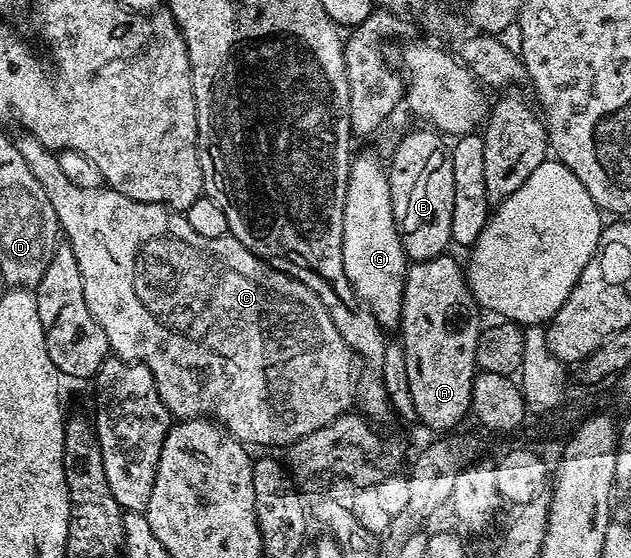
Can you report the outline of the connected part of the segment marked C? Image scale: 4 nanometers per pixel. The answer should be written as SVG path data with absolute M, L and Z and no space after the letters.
M24 136L24 139L19 139L18 145L22 160L26 160L30 172L34 172L34 180L42 184L42 192L46 192L46 197L54 208L66 244L74 252L74 260L78 262L78 272L82 272L82 292L86 296L86 308L90 308L90 316L94 316L102 332L106 332L109 351L124 362L140 362L152 373L154 384L158 388L158 396L173 419L211 420L226 430L231 438L244 443L248 448L253 448L252 446L288 448L299 438L304 438L310 432L335 422L347 411L344 409L347 408L348 401L351 403L354 398L354 374L352 378L354 355L342 340L342 336L338 336L338 328L334 328L334 320L330 320L328 313L322 309L316 297L303 284L278 272L273 266L267 266L236 238L198 236L198 232L190 228L188 219L183 213L173 212L167 206L135 202L111 188L94 192L74 188L74 184L70 184L70 180L62 176L59 157L43 146L37 138Z

